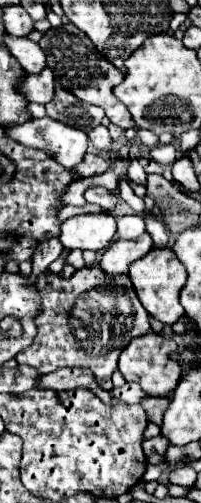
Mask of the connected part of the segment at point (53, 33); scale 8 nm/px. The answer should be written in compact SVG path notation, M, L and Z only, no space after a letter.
M63 24L61 28L51 28L49 32L45 32L39 44L41 44L43 52L47 54L47 66L53 70L53 74L57 76L57 82L67 92L75 94L79 100L83 100L87 104L101 106L105 110L107 118L113 124L117 124L119 128L137 130L137 126L133 124L133 118L129 116L129 110L125 108L125 104L121 104L113 96L113 88L117 84L121 84L121 80L125 76L105 56L101 56L101 52L97 52L93 42L85 34L81 34L81 30L77 30L73 24Z

